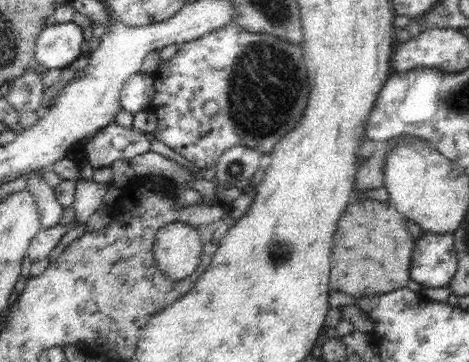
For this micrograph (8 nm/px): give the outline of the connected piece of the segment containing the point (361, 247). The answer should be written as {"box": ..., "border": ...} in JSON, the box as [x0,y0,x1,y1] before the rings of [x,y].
{"box":[331,199,413,298],"border":[[[366,199],[349,204],[339,220],[333,240],[331,290],[361,298],[403,288],[410,279],[413,236],[407,230],[403,213],[393,203]]]}

